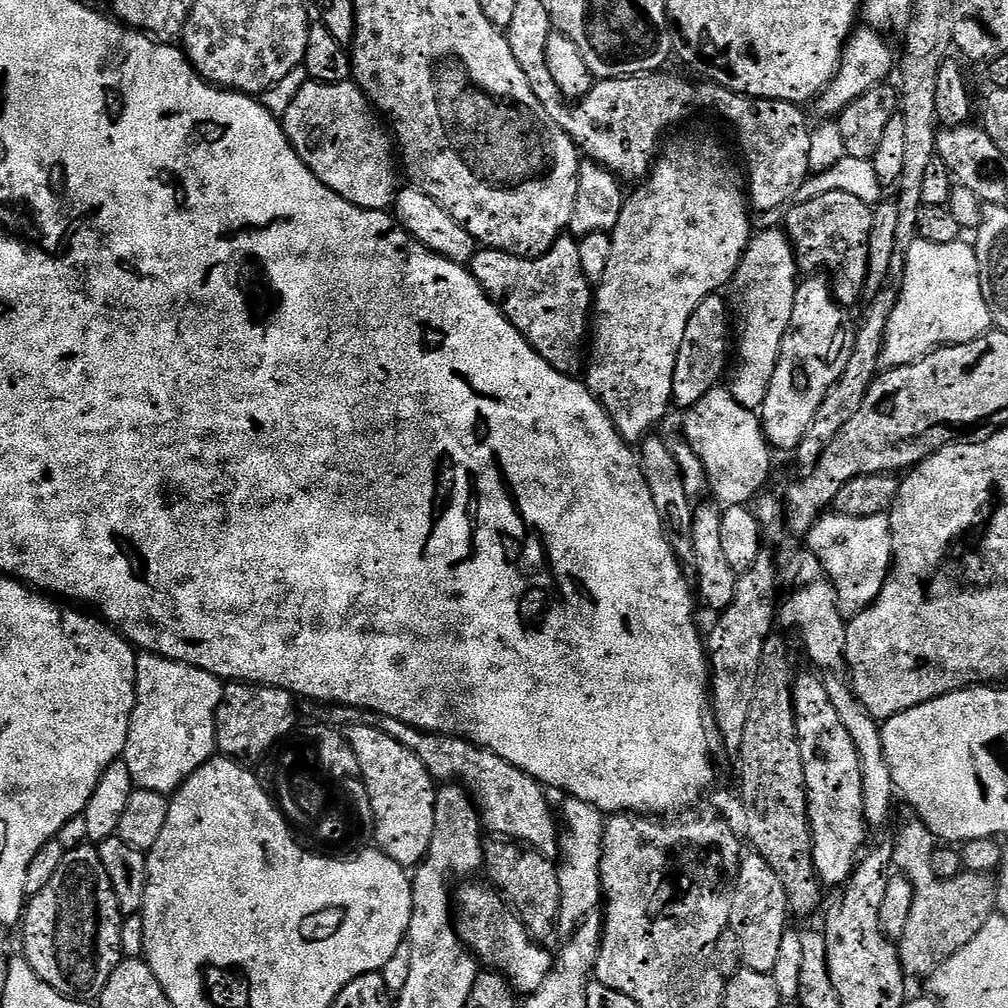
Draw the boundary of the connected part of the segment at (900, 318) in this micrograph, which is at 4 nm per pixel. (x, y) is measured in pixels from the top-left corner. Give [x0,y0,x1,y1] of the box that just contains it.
[882,238,993,369]

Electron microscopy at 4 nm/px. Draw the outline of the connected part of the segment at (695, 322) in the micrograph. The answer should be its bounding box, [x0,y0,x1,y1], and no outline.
[672,294,734,410]

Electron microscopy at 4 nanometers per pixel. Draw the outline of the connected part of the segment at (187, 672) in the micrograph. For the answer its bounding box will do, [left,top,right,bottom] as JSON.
[123,652,225,794]

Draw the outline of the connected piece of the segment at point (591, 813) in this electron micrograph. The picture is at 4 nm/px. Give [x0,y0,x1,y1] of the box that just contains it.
[556,797,605,938]

